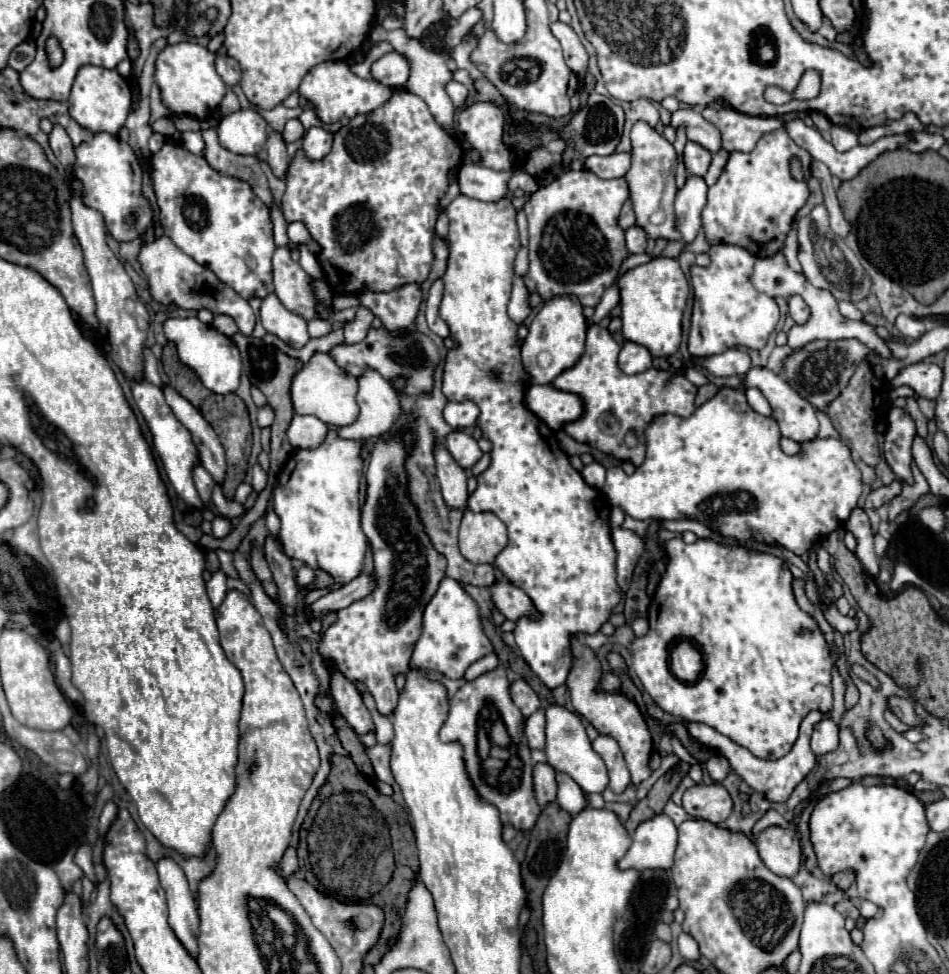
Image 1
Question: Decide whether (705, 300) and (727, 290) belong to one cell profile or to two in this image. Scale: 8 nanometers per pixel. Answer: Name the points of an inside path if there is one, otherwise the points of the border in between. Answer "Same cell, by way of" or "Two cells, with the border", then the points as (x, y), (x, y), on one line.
Same cell, by way of (716, 294)

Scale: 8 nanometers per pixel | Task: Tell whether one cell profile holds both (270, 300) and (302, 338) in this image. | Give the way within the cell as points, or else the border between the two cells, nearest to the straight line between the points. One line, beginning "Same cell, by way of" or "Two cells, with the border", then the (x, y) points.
Same cell, by way of (282, 321)

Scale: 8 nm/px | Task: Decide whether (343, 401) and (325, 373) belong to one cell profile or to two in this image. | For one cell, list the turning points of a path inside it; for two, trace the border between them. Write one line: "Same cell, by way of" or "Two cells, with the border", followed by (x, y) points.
Same cell, by way of (331, 388)

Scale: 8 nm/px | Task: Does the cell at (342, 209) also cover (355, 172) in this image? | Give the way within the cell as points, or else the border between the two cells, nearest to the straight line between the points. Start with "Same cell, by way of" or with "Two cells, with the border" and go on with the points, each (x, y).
Same cell, by way of (348, 191)

